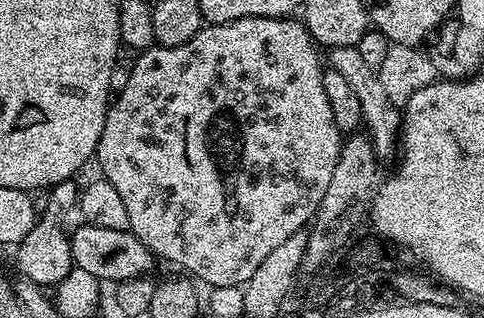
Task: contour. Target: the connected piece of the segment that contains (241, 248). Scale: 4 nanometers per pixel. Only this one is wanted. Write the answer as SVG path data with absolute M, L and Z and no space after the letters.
M252 16L224 24L203 25L202 30L184 44L155 45L137 55L138 59L135 60L122 91L119 94L117 91L106 112L104 132L100 132L96 151L96 163L102 169L99 170L101 177L112 184L112 188L116 188L116 193L124 200L130 233L135 234L153 252L155 259L162 261L163 258L195 279L203 278L210 288L244 287L271 251L283 244L288 236L314 221L314 213L320 208L320 200L324 200L324 192L332 181L332 171L336 169L336 160L344 141L332 120L332 107L328 104L328 95L324 93L324 62L323 59L322 62L318 59L318 53L319 47L297 17Z

